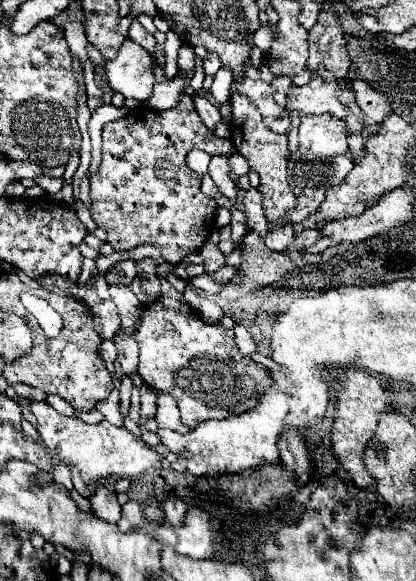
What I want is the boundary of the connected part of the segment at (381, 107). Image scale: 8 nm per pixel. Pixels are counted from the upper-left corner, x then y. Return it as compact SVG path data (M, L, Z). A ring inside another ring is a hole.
M352 81L352 89L354 89L354 95L356 95L356 105L362 109L364 113L364 121L366 121L366 127L378 127L384 117L392 111L392 103L388 97L384 97L382 93L374 91L374 87L366 81Z

